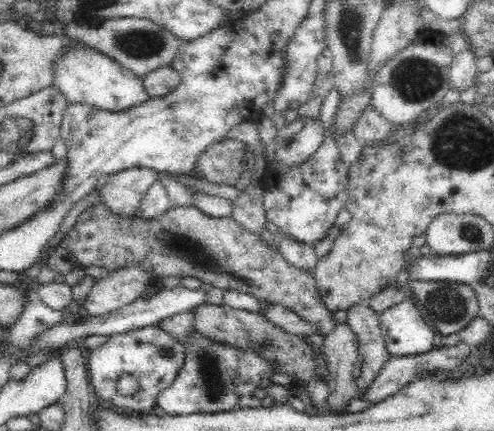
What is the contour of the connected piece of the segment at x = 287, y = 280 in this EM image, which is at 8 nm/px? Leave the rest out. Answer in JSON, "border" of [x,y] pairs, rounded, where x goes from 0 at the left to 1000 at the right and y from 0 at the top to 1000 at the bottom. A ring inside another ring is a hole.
{"border":[[[200,466],[160,501],[144,536],[130,543],[121,566],[156,596],[156,610],[168,622],[188,613],[221,631],[294,606],[294,615],[306,615],[306,629],[320,650],[332,640],[389,640],[409,652],[413,666],[437,664],[451,673],[484,673],[484,677],[512,684],[526,698],[573,708],[601,726],[605,735],[634,749],[642,759],[642,773],[654,780],[664,777],[680,754],[674,740],[676,724],[666,719],[652,698],[634,633],[589,617],[567,585],[536,566],[522,541],[488,527],[472,506],[421,501],[395,476],[348,480],[326,503],[291,510],[273,501],[241,503],[213,485]]]}

